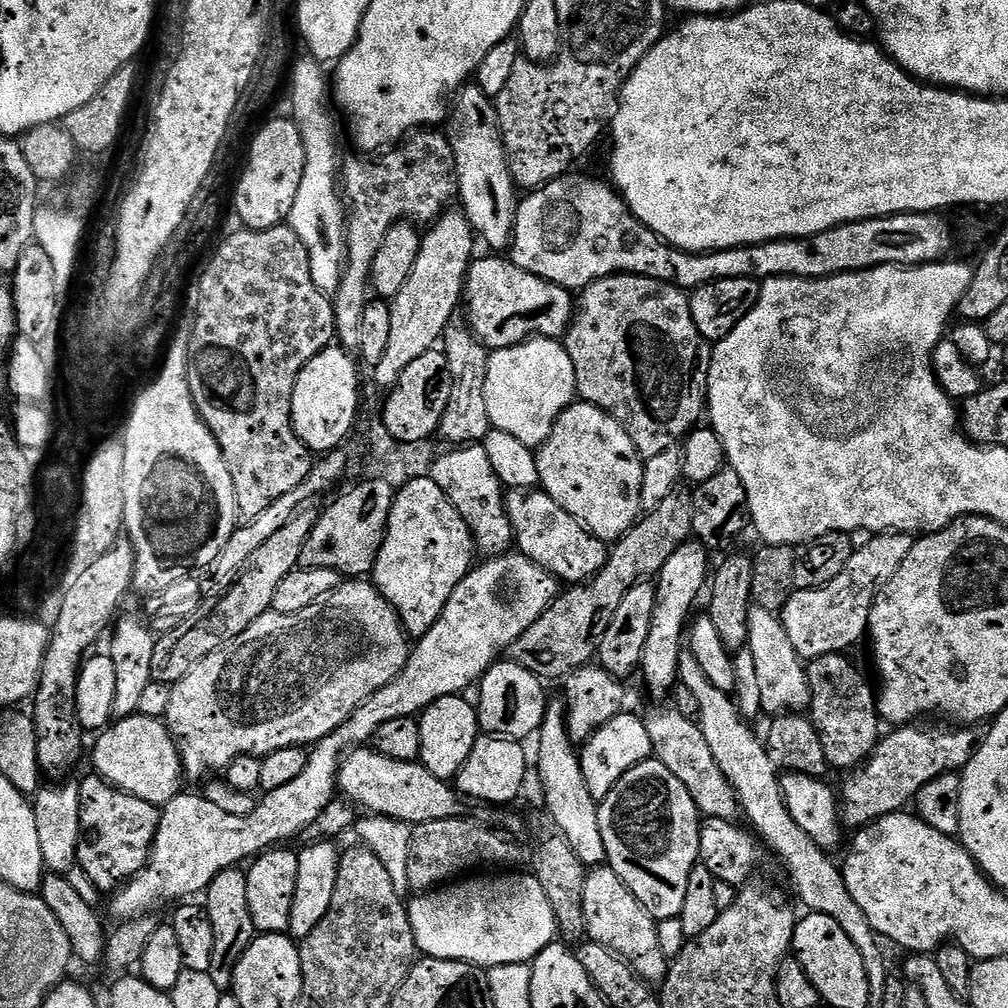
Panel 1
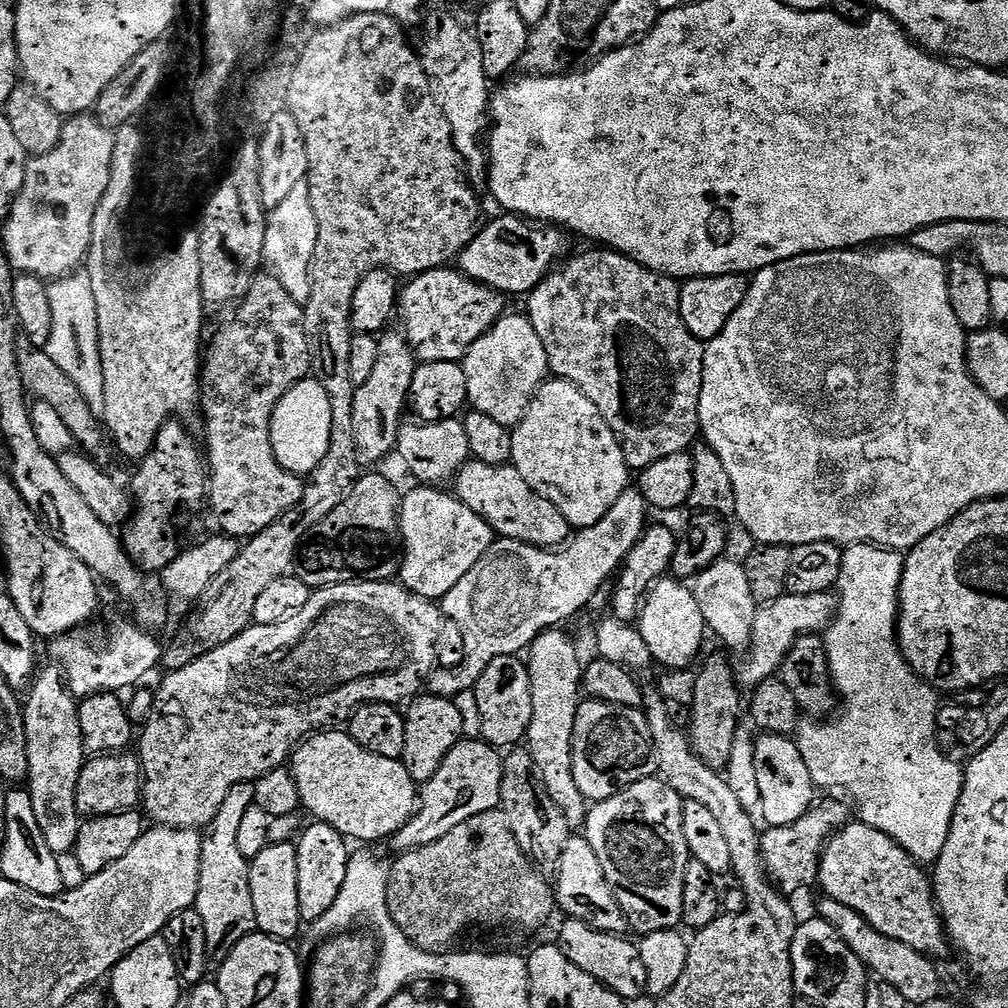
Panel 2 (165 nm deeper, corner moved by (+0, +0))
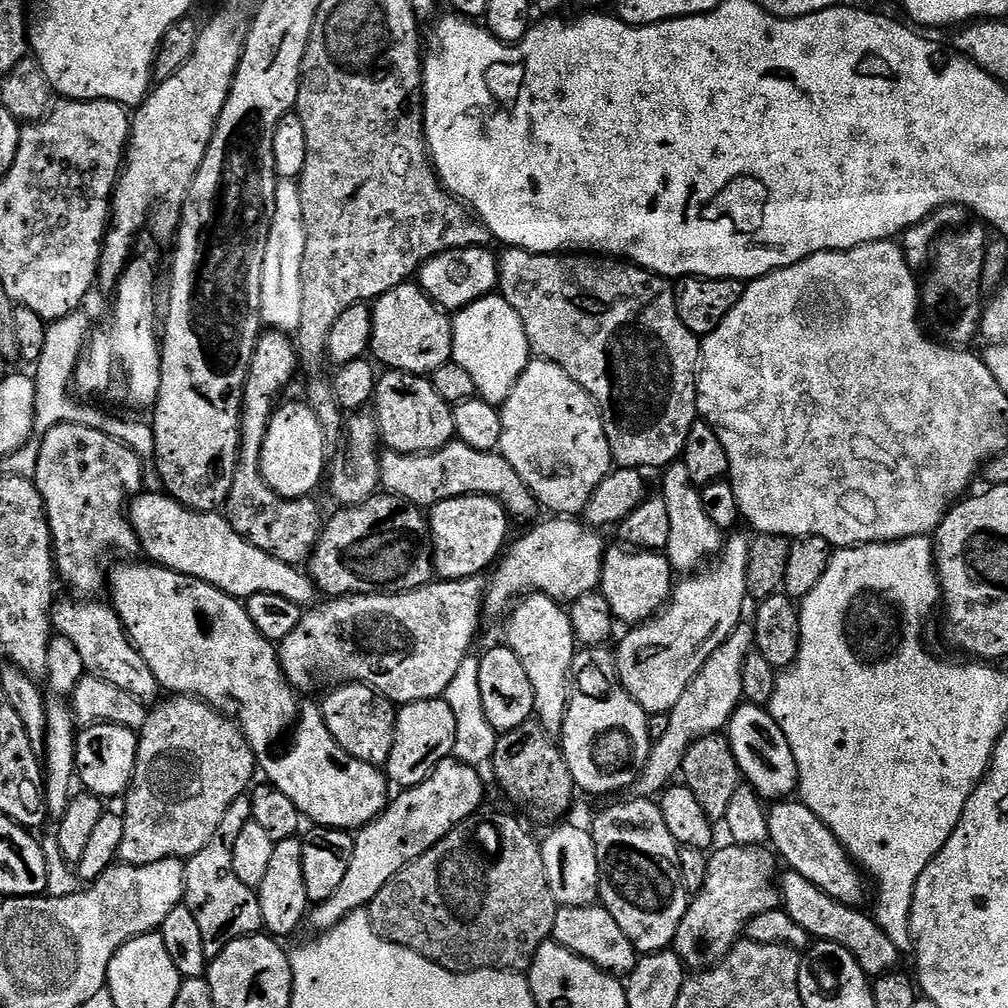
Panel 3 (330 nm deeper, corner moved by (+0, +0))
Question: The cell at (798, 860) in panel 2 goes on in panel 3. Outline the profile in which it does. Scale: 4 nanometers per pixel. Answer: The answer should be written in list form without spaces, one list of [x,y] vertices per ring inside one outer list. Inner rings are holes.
[[[729,843],[727,847],[717,847],[708,856],[706,882],[691,897],[686,914],[678,926],[674,951],[688,970],[712,968],[723,962],[745,935],[745,928],[752,919],[782,904],[775,851],[758,844]]]

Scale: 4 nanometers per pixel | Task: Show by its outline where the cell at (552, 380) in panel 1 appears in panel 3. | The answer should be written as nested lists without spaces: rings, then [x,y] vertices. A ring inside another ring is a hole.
[[[493,294],[459,309],[452,322],[451,363],[470,373],[476,387],[476,396],[487,404],[503,406],[510,398],[510,390],[522,378],[530,359],[530,349],[522,318],[503,296]]]

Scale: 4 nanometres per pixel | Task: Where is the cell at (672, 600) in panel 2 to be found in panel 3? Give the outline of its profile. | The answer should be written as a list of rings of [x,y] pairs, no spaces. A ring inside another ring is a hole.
[[[609,547],[604,553],[604,565],[600,575],[600,595],[610,602],[610,610],[624,626],[643,624],[652,619],[672,595],[674,569],[667,555],[656,550],[629,550],[627,547]]]

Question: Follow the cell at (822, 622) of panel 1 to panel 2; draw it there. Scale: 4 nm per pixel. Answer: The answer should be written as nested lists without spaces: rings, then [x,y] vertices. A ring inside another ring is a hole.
[[[823,592],[822,594],[785,594],[774,602],[759,605],[756,609],[752,640],[746,649],[745,658],[741,664],[735,665],[736,678],[744,690],[755,690],[763,680],[771,680],[784,665],[785,658],[790,654],[790,646],[799,636],[820,634],[832,623],[836,614],[838,600],[835,595]]]

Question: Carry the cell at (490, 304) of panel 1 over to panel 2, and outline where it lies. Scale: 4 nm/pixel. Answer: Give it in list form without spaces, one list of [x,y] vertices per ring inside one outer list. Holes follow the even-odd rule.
[[[452,266],[435,268],[429,272],[423,272],[420,276],[413,276],[401,287],[400,298],[398,301],[398,320],[404,323],[402,335],[408,340],[408,345],[416,355],[420,364],[430,362],[460,362],[464,355],[482,338],[505,315],[505,297],[487,288],[485,284],[480,284],[477,280],[472,280],[464,275],[463,272]]]

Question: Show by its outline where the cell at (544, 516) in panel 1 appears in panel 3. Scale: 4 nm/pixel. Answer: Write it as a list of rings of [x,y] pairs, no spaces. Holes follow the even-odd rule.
[[[459,442],[450,443],[436,452],[419,452],[413,456],[381,451],[380,482],[387,495],[401,496],[421,510],[430,510],[438,502],[459,496],[489,496],[508,511],[513,521],[535,521],[542,512],[530,486],[526,486],[526,482],[518,478],[518,470],[514,470],[514,466],[510,466],[510,462],[506,462],[499,451],[474,450],[474,446]]]

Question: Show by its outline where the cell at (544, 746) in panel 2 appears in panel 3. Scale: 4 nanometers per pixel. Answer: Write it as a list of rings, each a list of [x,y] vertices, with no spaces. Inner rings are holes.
[[[529,594],[511,609],[507,617],[506,644],[514,650],[514,654],[518,654],[518,662],[522,662],[522,667],[530,678],[530,686],[534,686],[535,719],[547,732],[553,734],[559,733],[564,726],[572,663],[578,651],[572,617],[560,608],[563,607],[548,596]]]

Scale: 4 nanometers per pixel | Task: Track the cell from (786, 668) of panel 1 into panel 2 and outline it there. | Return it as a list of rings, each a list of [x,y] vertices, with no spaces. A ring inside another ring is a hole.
[[[739,559],[715,560],[709,568],[702,570],[694,578],[691,585],[694,598],[698,602],[698,610],[702,610],[705,625],[725,644],[723,647],[747,649],[752,640],[752,627],[758,607],[754,594],[750,594],[750,582],[746,578],[746,570]]]

